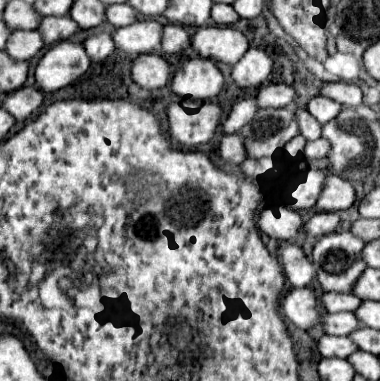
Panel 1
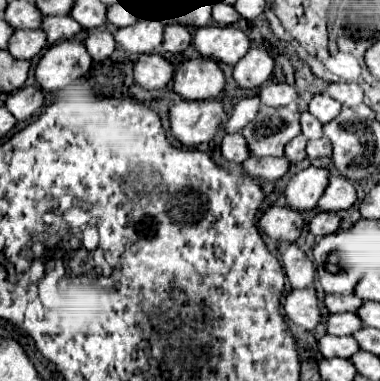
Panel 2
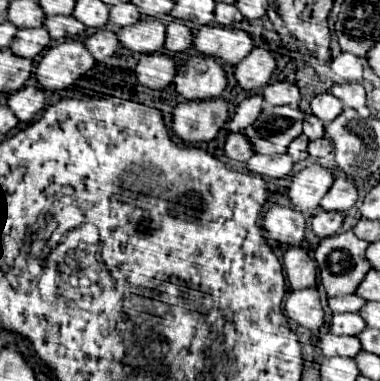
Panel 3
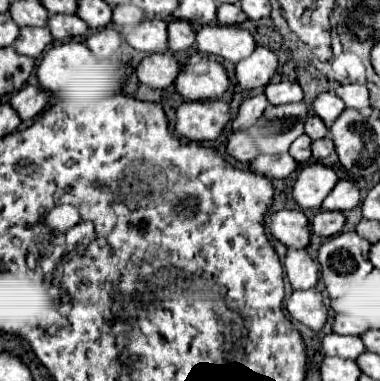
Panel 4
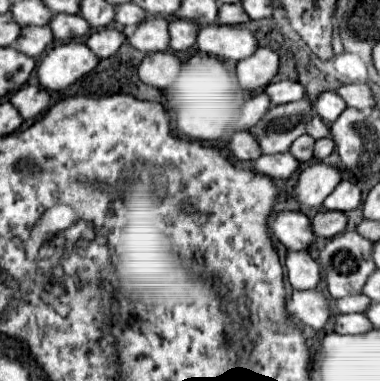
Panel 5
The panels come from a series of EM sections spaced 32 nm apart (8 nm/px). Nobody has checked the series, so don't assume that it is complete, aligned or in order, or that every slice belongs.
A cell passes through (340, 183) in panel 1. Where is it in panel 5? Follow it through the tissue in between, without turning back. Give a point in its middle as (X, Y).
(347, 198)

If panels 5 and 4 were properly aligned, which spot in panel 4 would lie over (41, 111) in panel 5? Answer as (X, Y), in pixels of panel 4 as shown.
(41, 111)

